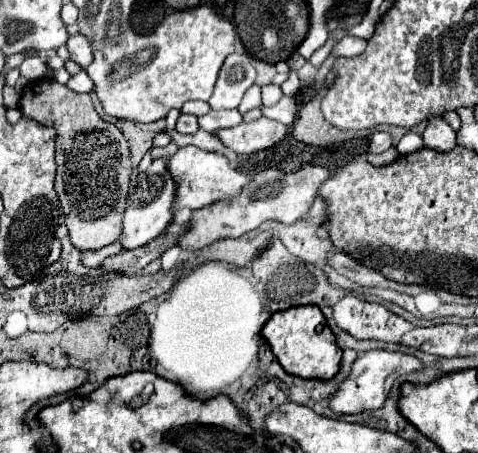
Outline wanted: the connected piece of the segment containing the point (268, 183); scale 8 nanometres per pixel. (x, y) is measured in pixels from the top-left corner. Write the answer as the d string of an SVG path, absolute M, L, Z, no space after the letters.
M307 165L295 173L283 173L279 169L263 169L259 171L245 189L237 195L237 201L217 201L217 205L207 205L205 209L195 209L191 213L191 219L185 223L185 233L177 239L177 245L185 251L197 251L217 239L227 237L243 237L245 233L257 229L265 221L277 221L277 223L295 223L303 219L303 215L309 211L309 207L315 201L317 189L321 183L331 177L335 171Z

